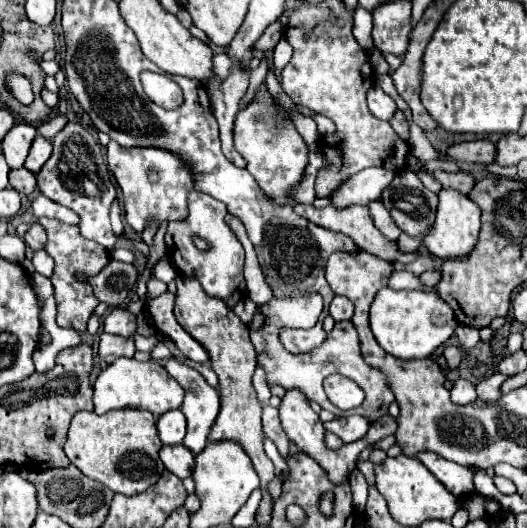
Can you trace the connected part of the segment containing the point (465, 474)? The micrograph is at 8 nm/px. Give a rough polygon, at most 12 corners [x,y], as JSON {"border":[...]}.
{"border":[[438,454],[418,460],[456,496],[474,494],[474,470]]}

